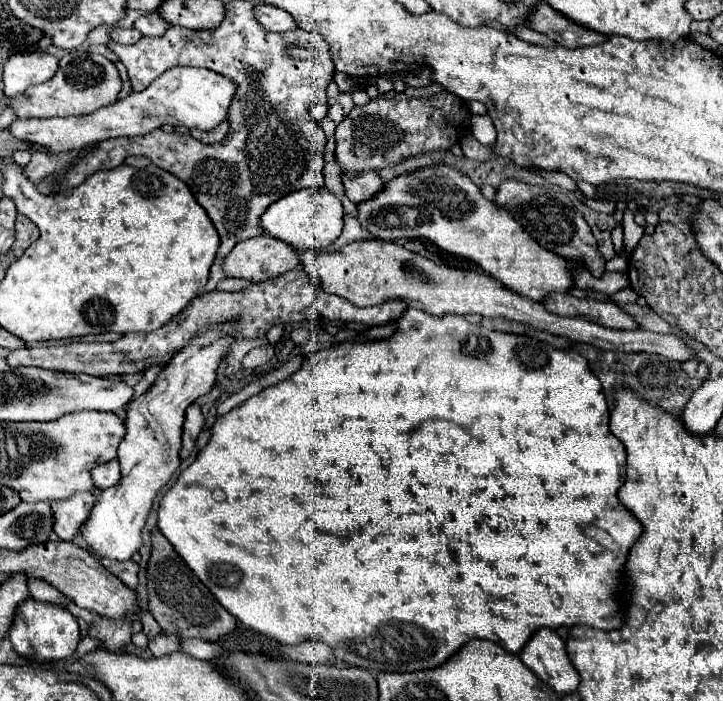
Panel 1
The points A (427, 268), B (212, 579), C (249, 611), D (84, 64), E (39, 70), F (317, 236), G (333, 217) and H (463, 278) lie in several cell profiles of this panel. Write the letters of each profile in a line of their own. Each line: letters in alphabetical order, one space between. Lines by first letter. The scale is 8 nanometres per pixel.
A H
B C
D
E
F G

